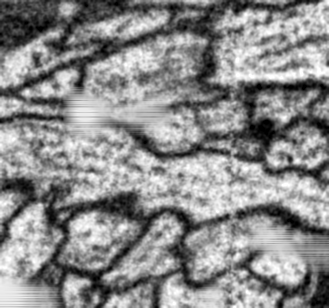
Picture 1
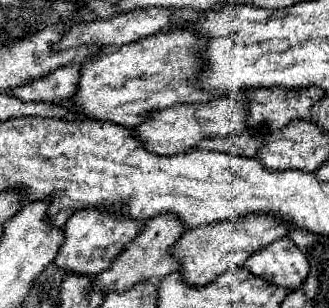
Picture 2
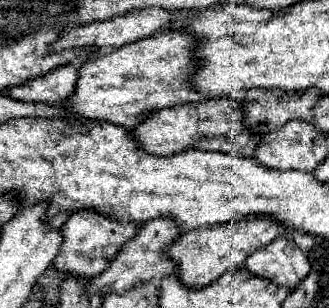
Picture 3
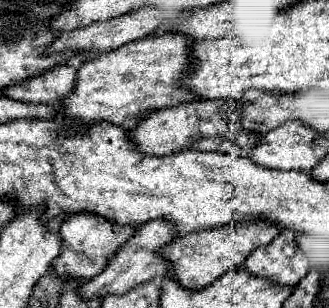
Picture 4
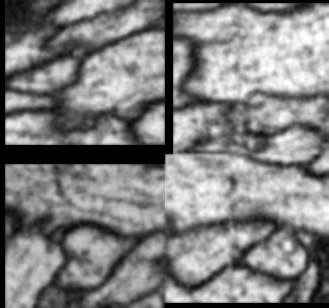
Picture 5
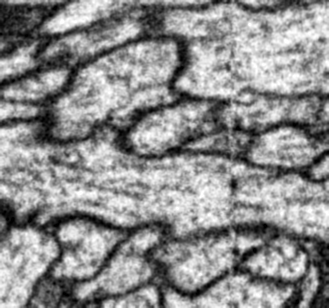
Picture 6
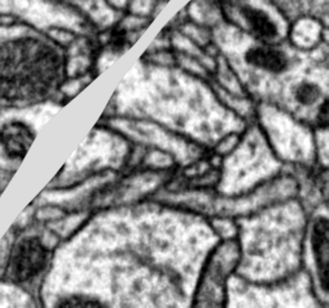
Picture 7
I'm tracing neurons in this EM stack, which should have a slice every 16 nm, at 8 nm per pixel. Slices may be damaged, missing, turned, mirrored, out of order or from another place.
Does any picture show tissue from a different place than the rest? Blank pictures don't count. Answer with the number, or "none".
7

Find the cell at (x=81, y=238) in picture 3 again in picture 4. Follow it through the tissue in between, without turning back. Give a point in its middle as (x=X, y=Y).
(x=90, y=241)

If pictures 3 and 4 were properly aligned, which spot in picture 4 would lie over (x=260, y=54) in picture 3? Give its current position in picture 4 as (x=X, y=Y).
(x=260, y=54)

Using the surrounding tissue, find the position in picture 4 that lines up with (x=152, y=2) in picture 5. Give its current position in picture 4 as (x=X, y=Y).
(x=147, y=11)

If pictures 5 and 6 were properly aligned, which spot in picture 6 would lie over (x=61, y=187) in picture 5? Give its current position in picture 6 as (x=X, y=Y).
(x=56, y=177)

